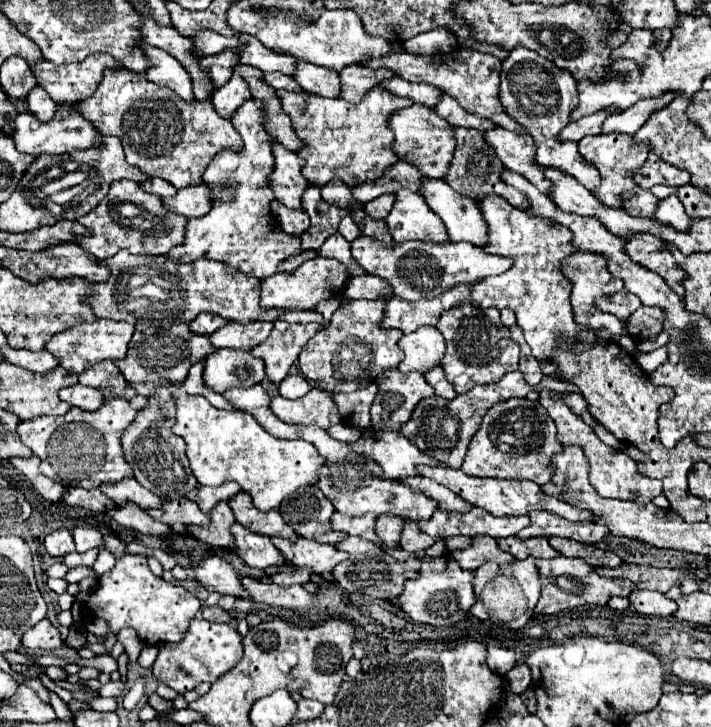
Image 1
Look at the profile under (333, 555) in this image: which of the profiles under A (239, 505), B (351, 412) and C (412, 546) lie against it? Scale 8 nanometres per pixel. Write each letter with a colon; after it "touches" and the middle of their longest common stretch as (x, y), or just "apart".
A: touches (284, 538)
B: apart
C: apart

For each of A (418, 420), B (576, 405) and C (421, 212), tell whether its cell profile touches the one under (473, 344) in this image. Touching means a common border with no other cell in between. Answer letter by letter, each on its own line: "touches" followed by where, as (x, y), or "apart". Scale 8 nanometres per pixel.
A: touches (488, 383)
B: apart
C: apart

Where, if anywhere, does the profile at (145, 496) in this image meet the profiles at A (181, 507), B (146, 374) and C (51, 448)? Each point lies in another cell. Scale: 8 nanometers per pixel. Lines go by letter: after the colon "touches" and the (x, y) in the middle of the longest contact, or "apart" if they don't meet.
A: touches (154, 507)
B: apart
C: touches (115, 481)

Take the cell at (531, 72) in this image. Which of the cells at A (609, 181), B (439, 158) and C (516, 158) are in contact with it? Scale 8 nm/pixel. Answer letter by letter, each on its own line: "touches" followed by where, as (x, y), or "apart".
A: touches (592, 164)
B: apart
C: touches (536, 149)

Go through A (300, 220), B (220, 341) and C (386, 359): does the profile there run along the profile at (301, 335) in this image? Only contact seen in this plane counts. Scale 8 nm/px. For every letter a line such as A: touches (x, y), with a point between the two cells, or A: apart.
A: apart
B: touches (265, 338)
C: touches (306, 343)

